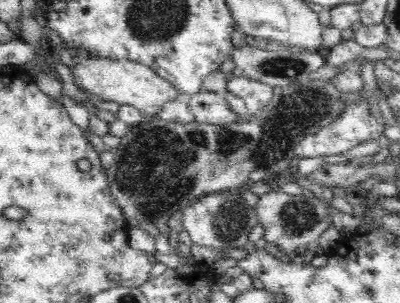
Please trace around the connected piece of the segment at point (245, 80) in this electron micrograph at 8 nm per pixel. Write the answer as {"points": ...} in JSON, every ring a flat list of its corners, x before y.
{"points":[[244,76,228,80,227,90,244,100,247,108,246,118,263,111,274,95,271,86]]}

